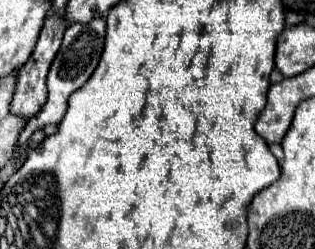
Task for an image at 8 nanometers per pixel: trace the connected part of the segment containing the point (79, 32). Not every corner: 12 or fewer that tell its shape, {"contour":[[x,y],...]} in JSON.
{"contour":[[106,21],[72,23],[48,71],[48,101],[18,147],[58,125],[100,61]]}

